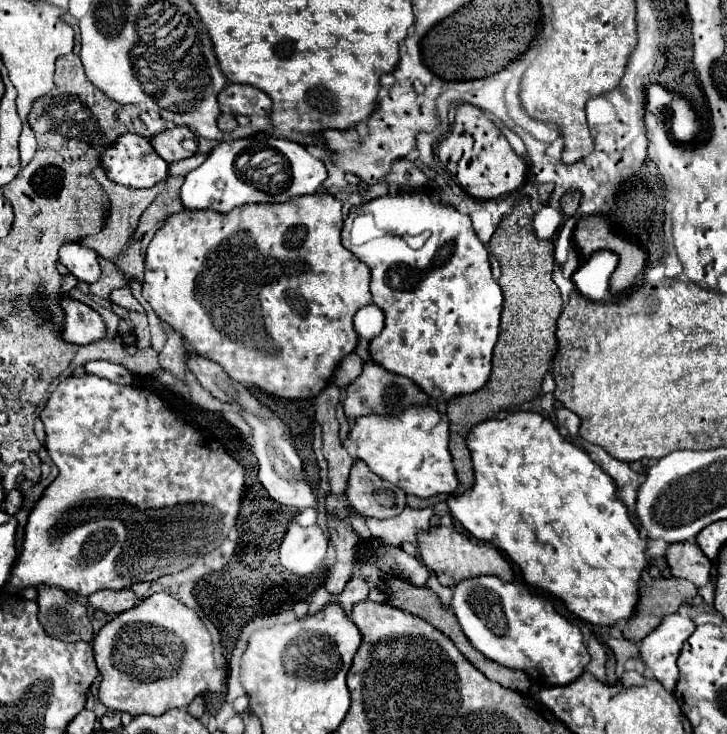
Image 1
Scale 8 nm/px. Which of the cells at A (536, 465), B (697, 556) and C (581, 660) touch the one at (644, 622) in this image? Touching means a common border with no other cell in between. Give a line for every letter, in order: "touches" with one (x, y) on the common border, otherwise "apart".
A: touches (636, 603)
B: touches (685, 579)
C: apart

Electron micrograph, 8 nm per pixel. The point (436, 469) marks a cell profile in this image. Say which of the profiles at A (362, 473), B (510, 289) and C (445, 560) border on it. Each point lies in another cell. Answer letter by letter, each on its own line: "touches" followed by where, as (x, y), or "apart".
A: touches (380, 476)
B: touches (451, 455)
C: apart

